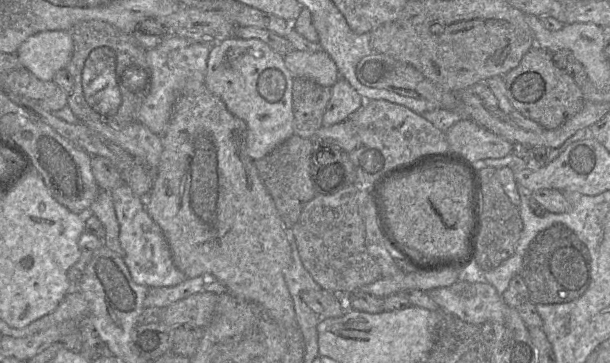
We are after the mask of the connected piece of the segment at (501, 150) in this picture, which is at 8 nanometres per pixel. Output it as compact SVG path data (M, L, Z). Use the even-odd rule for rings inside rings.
M463 118L446 132L449 150L443 154L458 155L473 164L485 159L503 158L513 151L513 144L487 130L470 118Z

